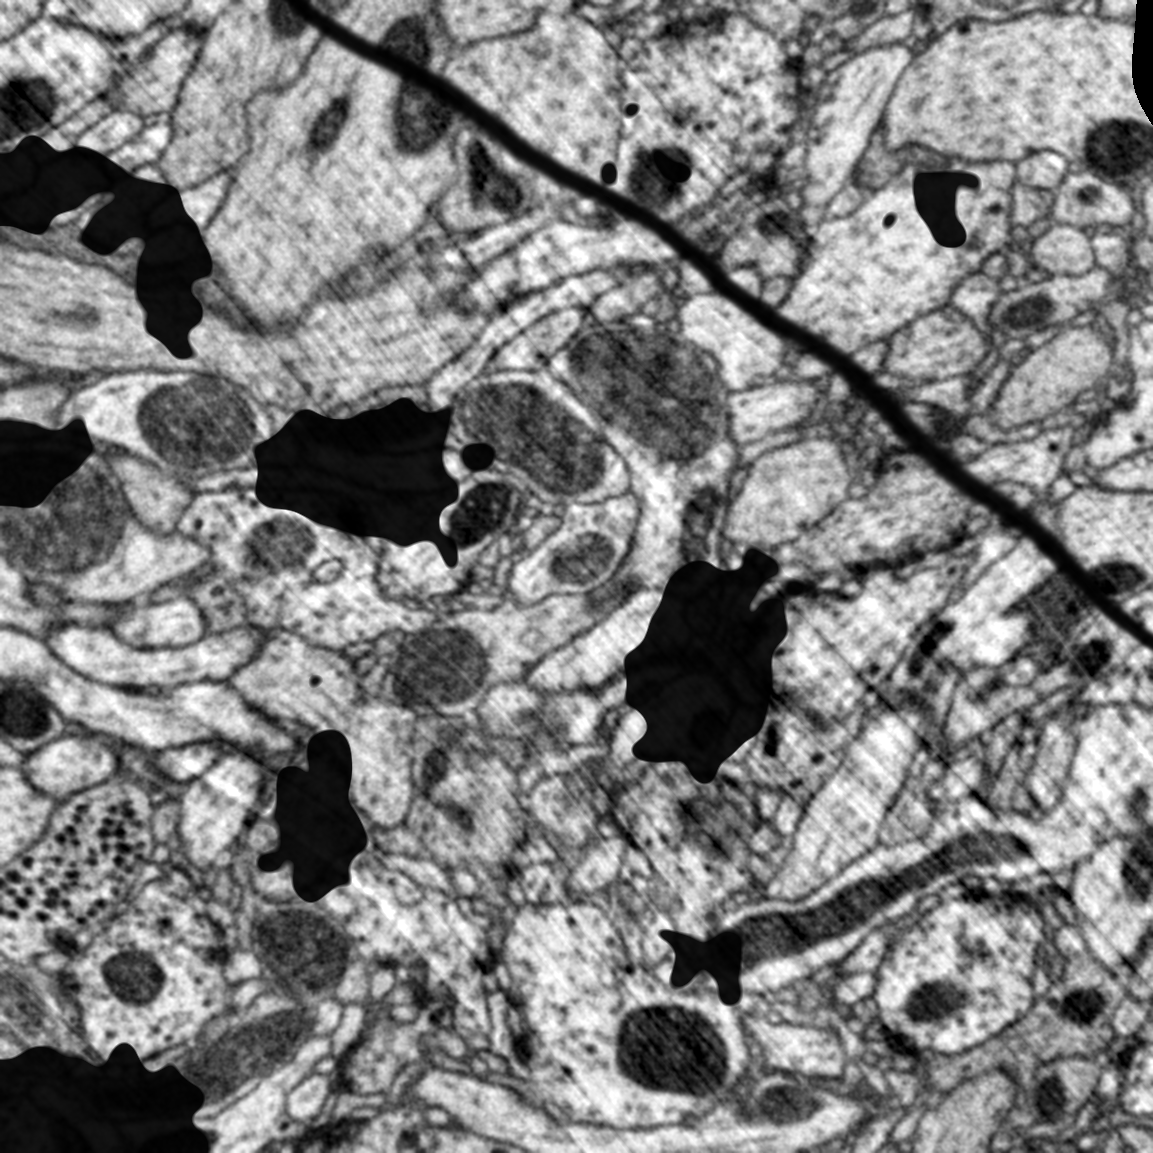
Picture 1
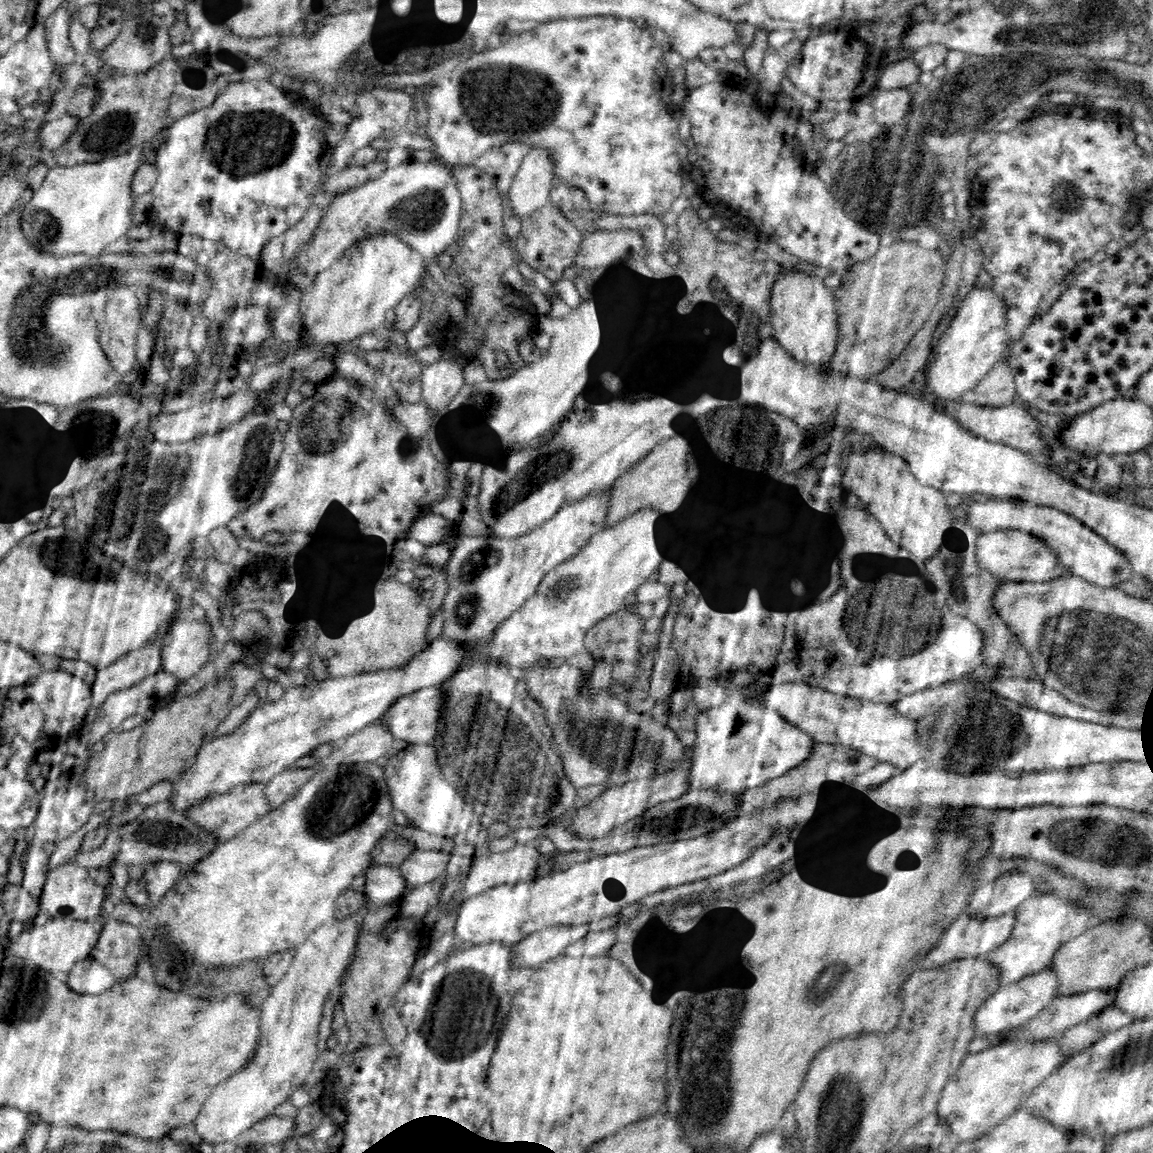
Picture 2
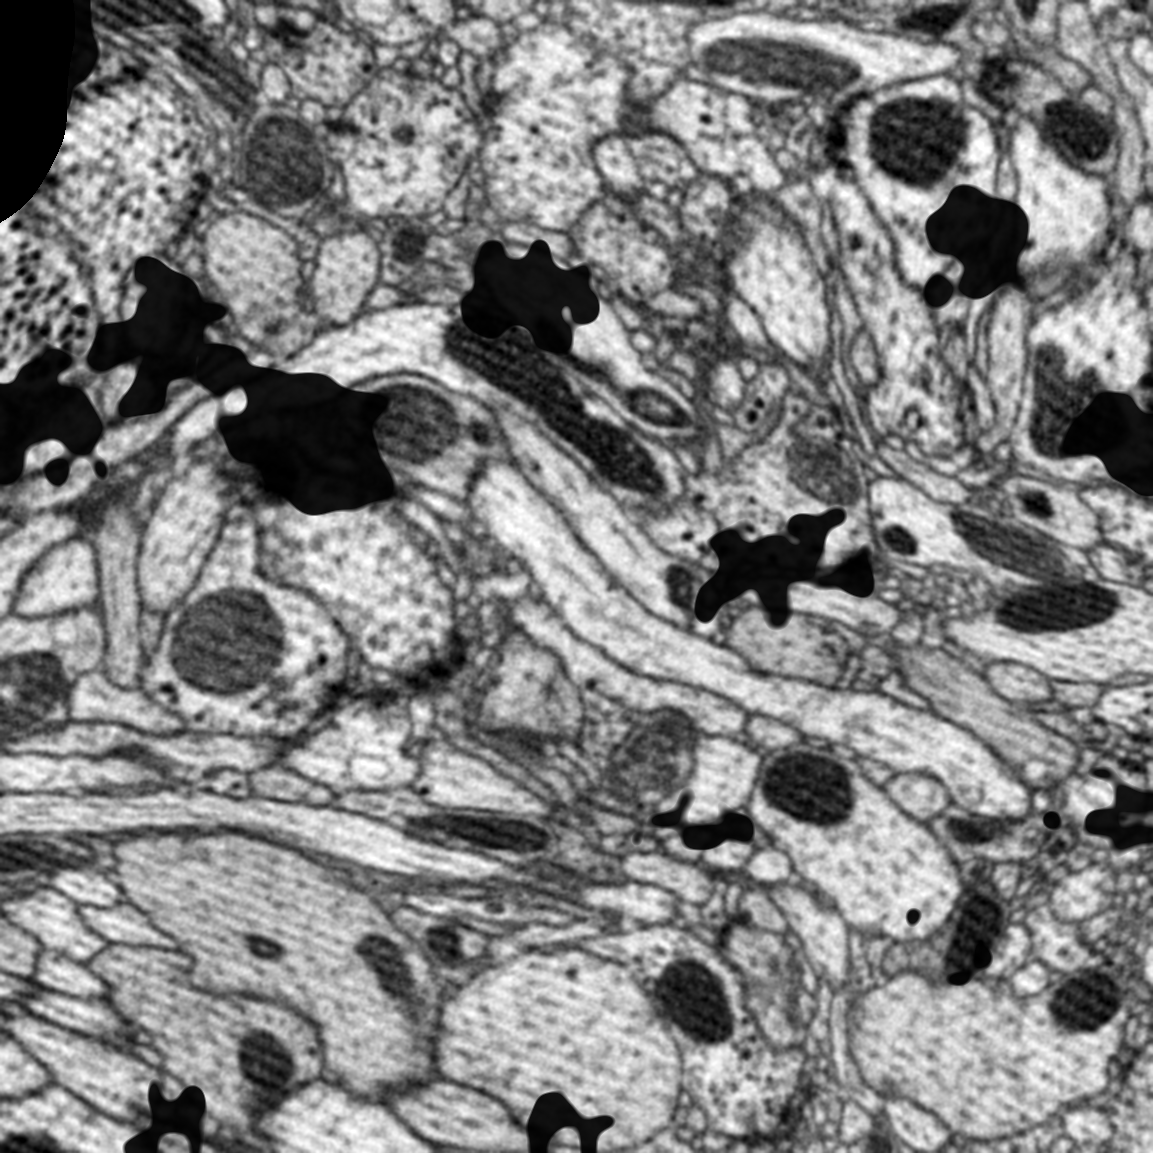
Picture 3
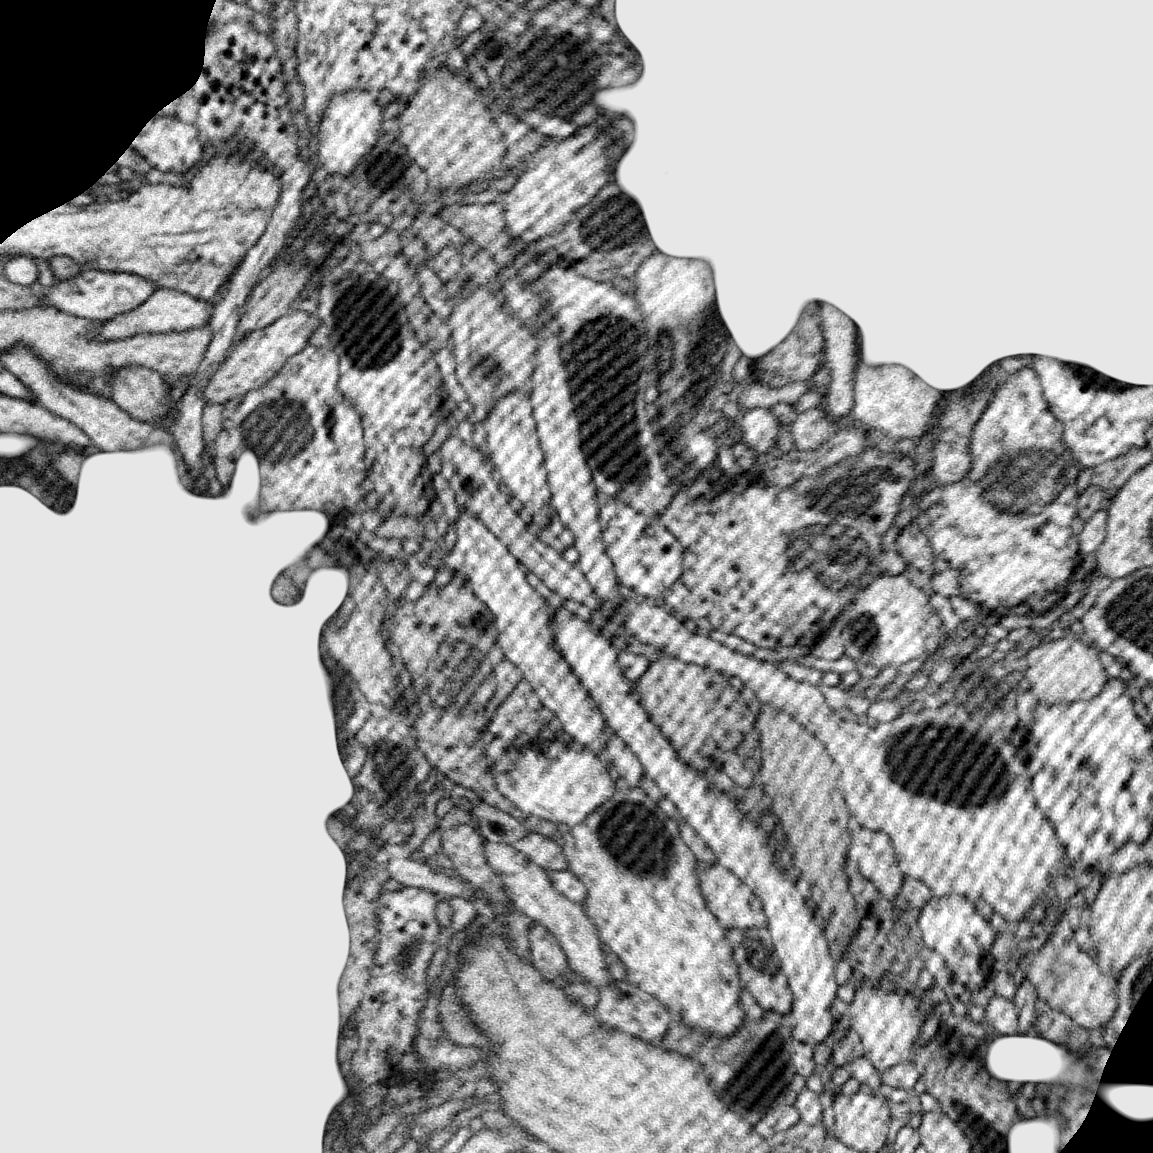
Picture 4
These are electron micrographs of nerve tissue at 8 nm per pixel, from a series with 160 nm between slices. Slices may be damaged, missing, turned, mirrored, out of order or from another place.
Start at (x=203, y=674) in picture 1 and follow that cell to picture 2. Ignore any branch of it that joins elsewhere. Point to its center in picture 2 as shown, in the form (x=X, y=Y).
(x=1087, y=556)

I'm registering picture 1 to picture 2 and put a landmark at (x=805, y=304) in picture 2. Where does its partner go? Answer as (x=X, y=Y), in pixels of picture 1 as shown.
(x=373, y=822)

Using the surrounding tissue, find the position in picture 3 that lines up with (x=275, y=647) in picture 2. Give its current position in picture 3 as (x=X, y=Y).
(x=907, y=664)

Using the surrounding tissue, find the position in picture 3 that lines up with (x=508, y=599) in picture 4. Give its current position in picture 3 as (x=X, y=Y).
(x=554, y=637)

